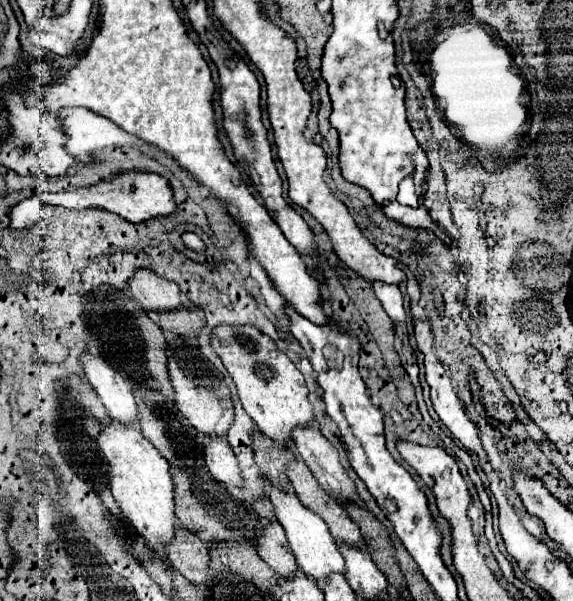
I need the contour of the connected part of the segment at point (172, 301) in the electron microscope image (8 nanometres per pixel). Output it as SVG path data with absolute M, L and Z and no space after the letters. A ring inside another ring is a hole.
M136 271L134 279L130 281L130 291L134 301L138 301L144 311L152 313L154 317L160 311L172 311L182 305L180 287L172 281L160 279L152 271Z

